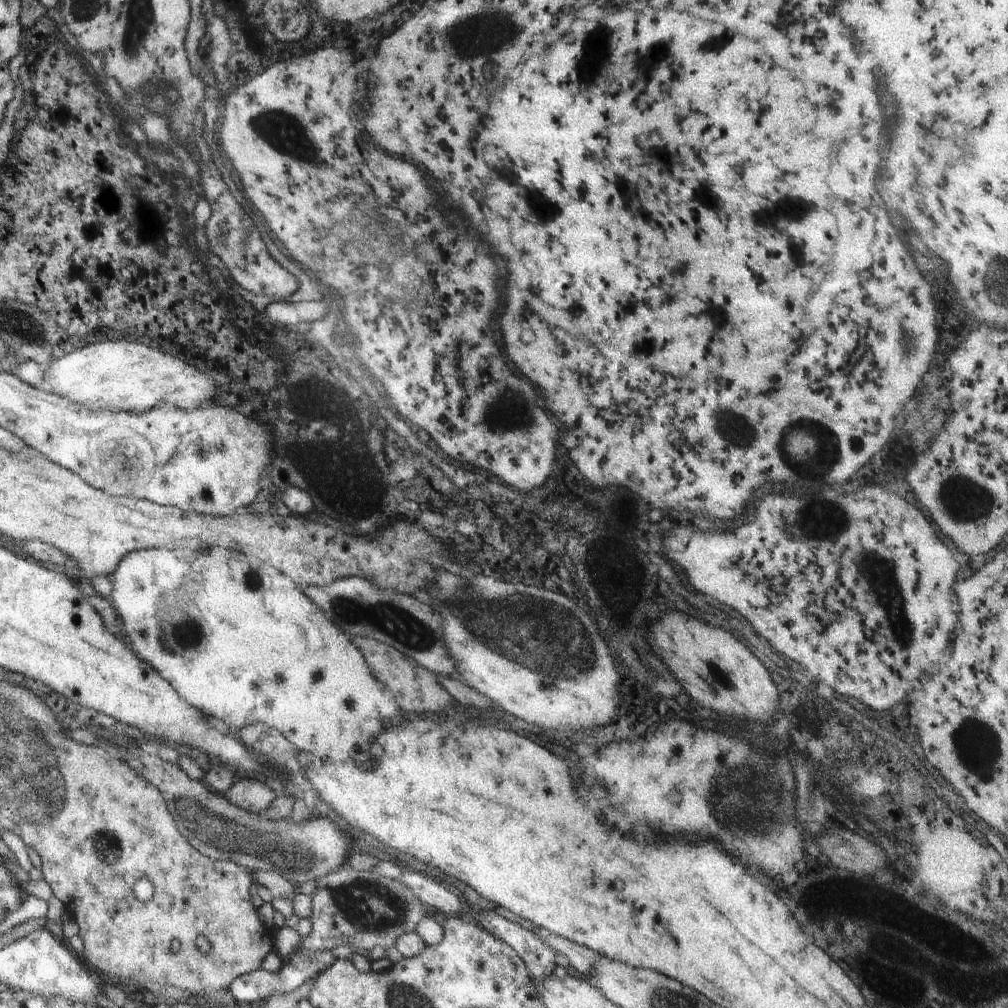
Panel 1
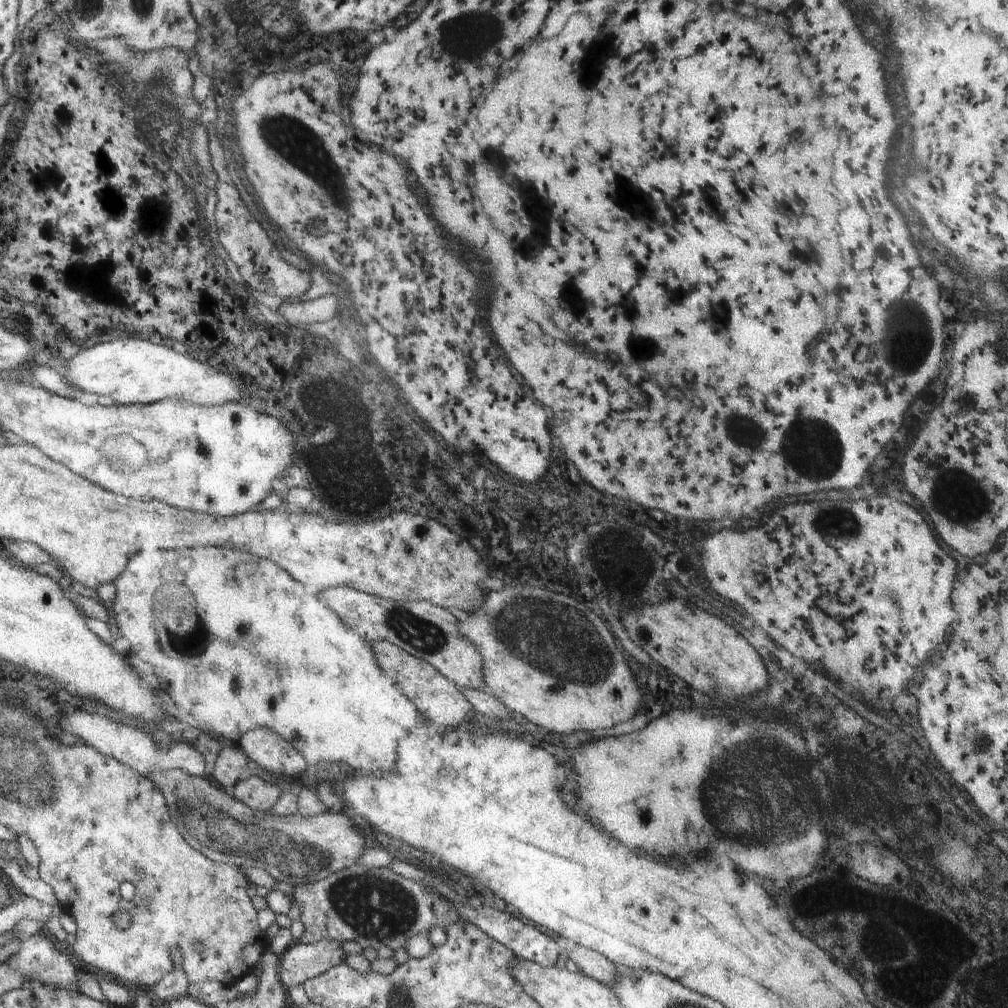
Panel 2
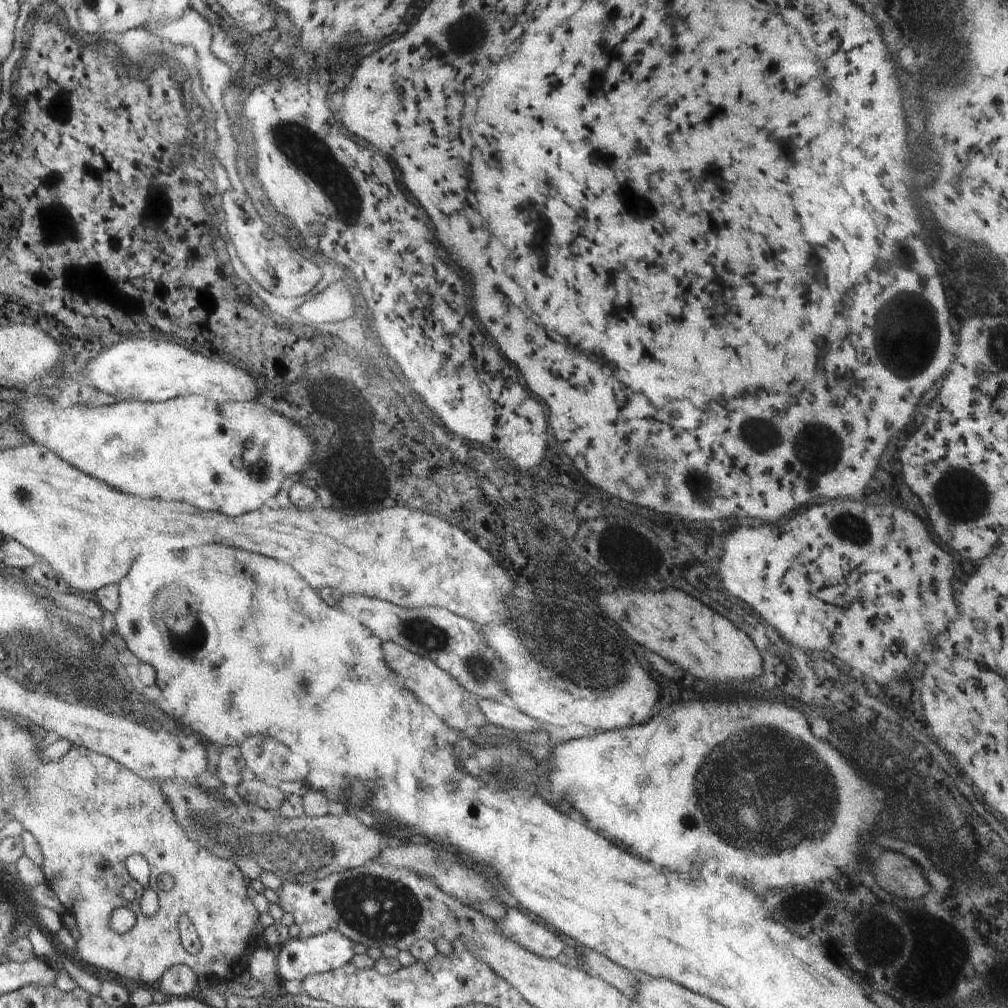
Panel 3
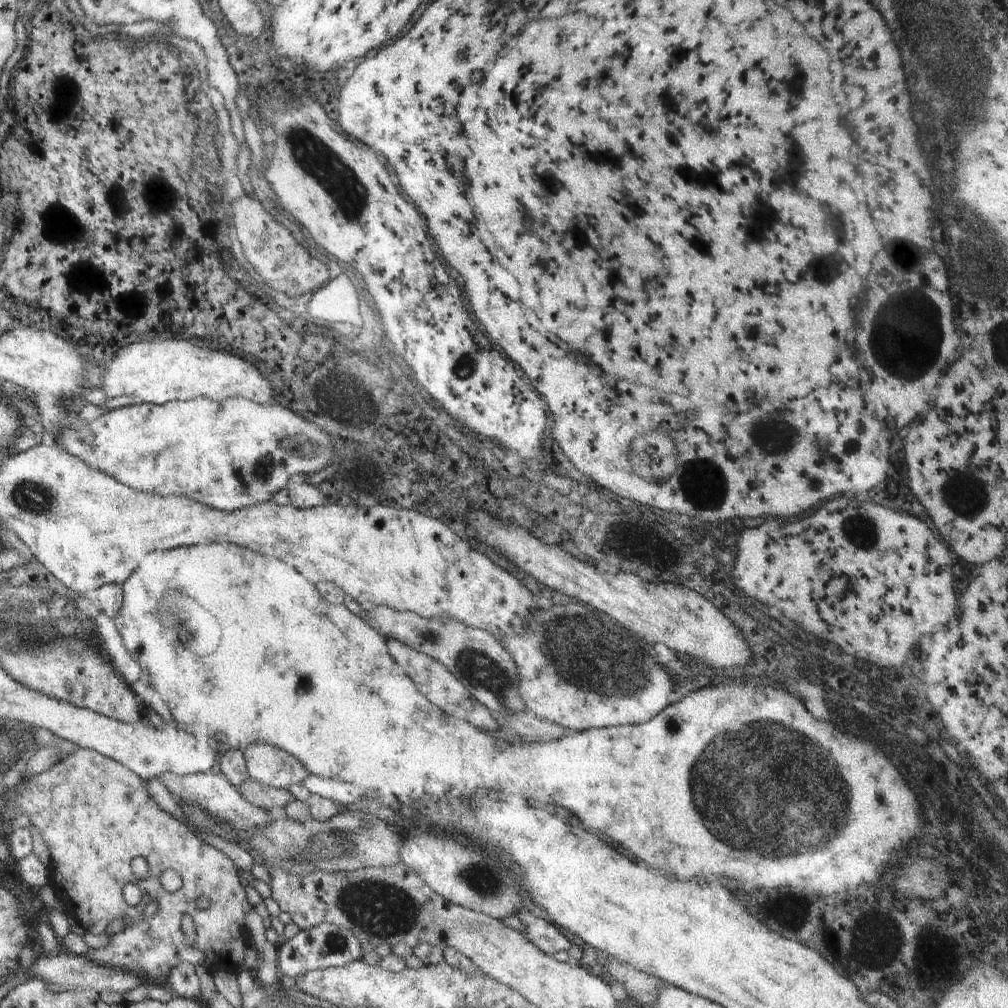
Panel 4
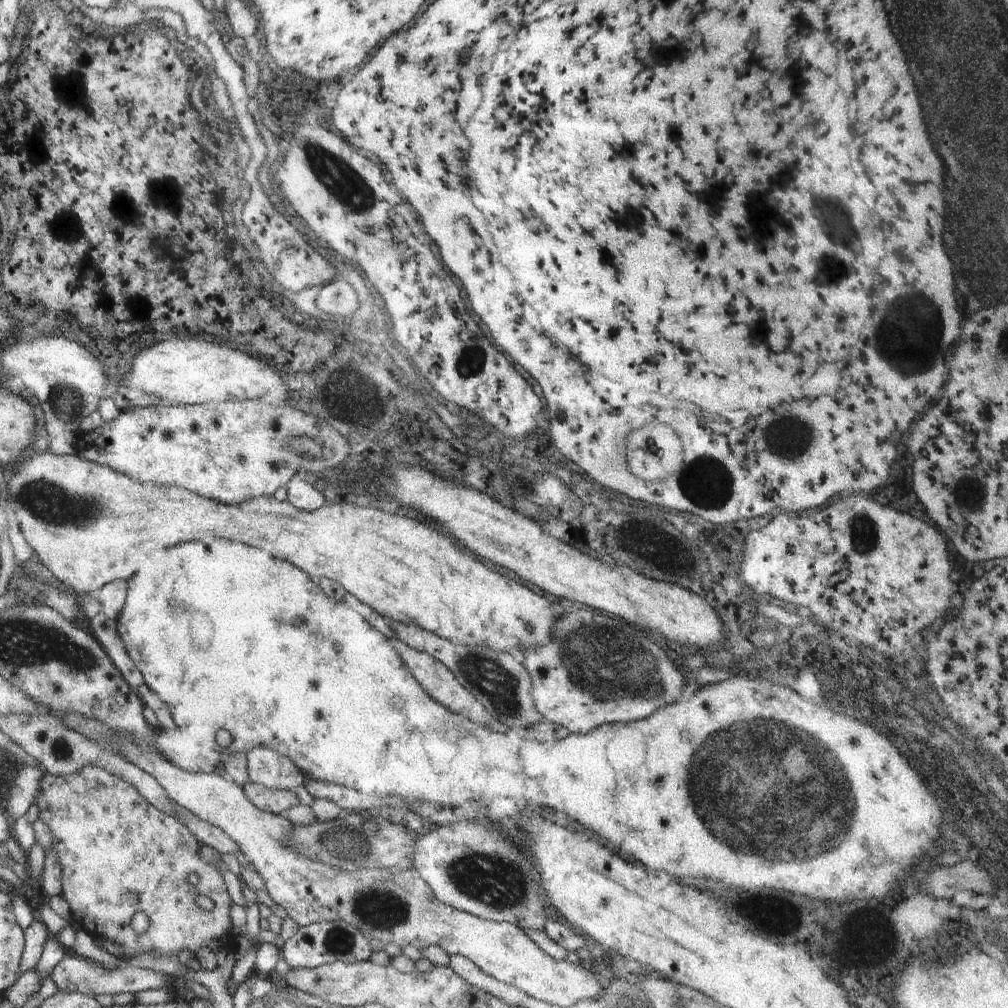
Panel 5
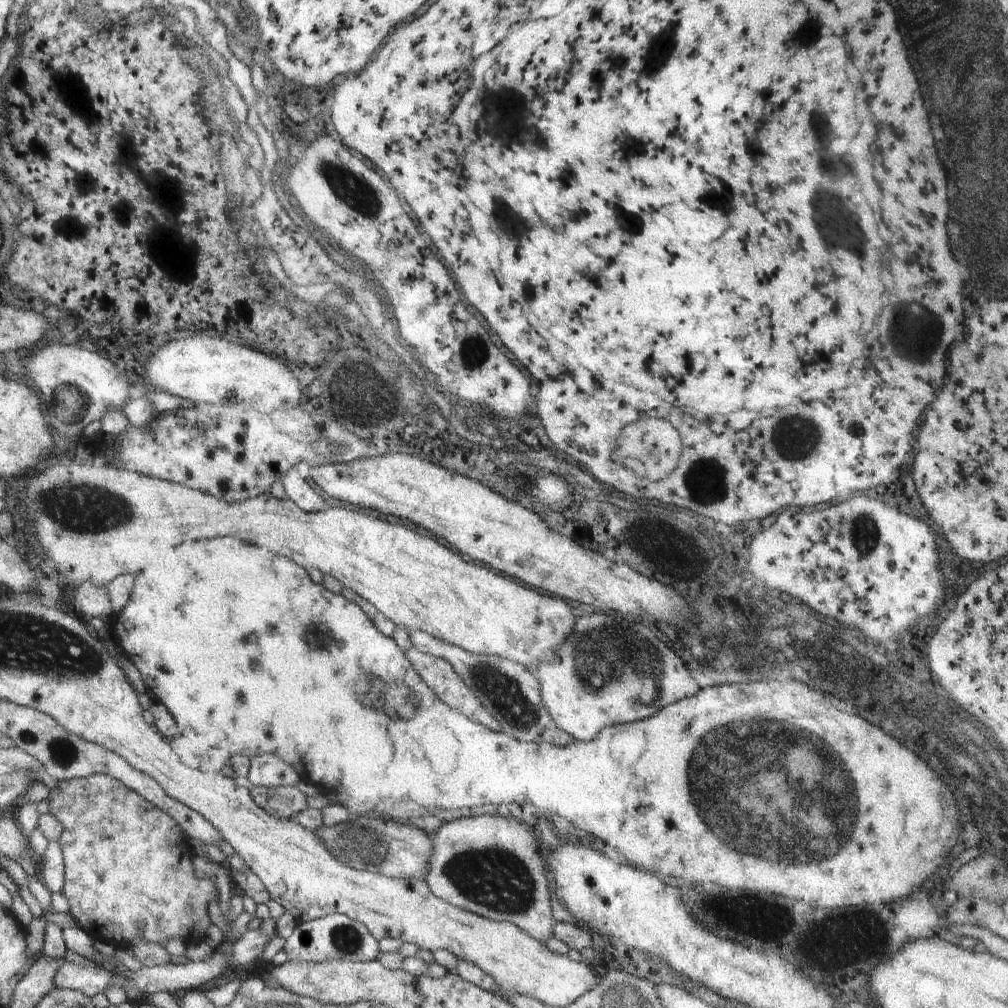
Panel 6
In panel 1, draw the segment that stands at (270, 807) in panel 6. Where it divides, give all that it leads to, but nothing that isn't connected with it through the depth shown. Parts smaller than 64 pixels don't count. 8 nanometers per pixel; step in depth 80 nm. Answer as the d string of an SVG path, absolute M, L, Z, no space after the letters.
M240 776L228 789L228 801L244 810L261 813L276 798L274 789L254 776Z

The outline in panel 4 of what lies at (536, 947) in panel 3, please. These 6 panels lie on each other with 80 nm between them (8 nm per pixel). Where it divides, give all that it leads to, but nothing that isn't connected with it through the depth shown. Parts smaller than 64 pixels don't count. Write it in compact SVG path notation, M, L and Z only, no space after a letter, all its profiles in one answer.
M520 910L518 916L526 926L526 932L522 934L547 955L553 956L560 950L566 952L574 944L560 932L556 924L552 925L552 922L549 923L541 915L536 916L533 911Z

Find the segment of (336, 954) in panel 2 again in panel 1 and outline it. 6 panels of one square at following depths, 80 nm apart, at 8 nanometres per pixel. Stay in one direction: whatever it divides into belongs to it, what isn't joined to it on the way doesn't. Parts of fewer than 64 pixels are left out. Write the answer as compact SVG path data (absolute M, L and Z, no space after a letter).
M300 949L292 954L287 961L284 961L279 972L266 972L266 970L260 969L244 974L232 982L230 992L240 1005L251 1006L260 1002L260 1000L266 1000L270 994L286 994L296 990L306 980L316 976L318 972L326 971L336 960L332 950L312 954L312 952L302 952L302 949Z

